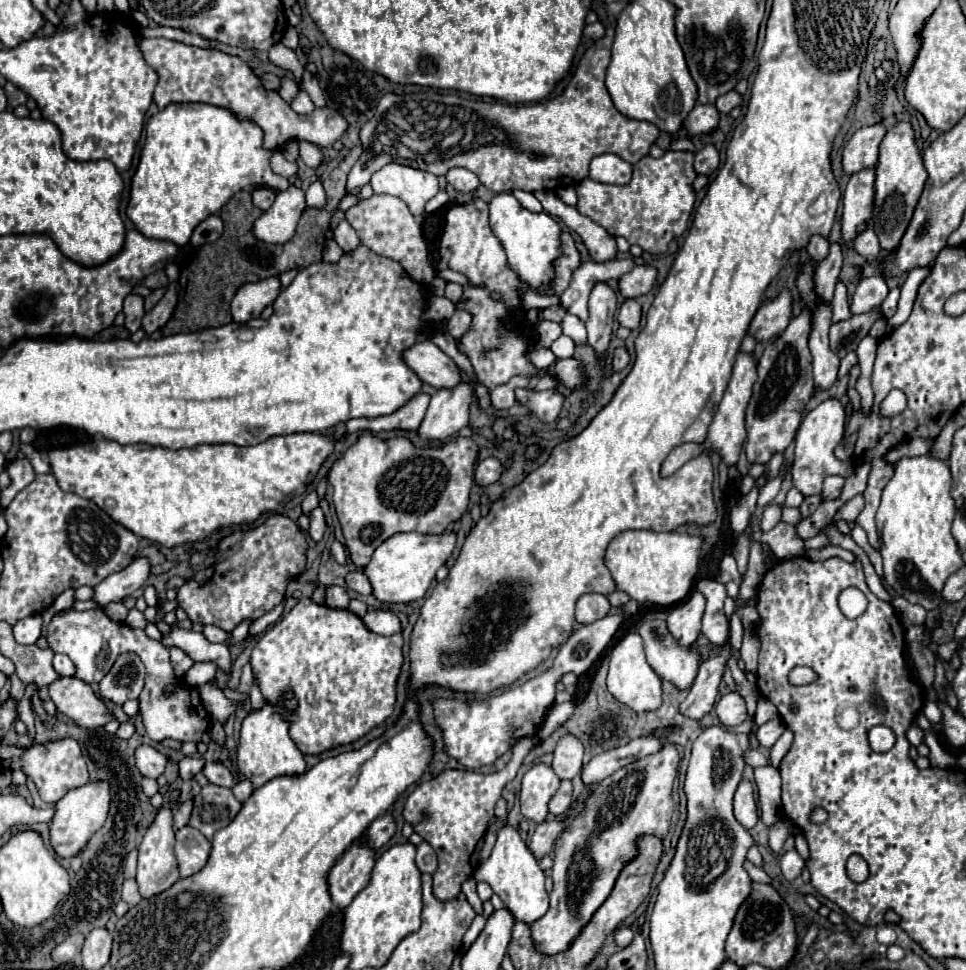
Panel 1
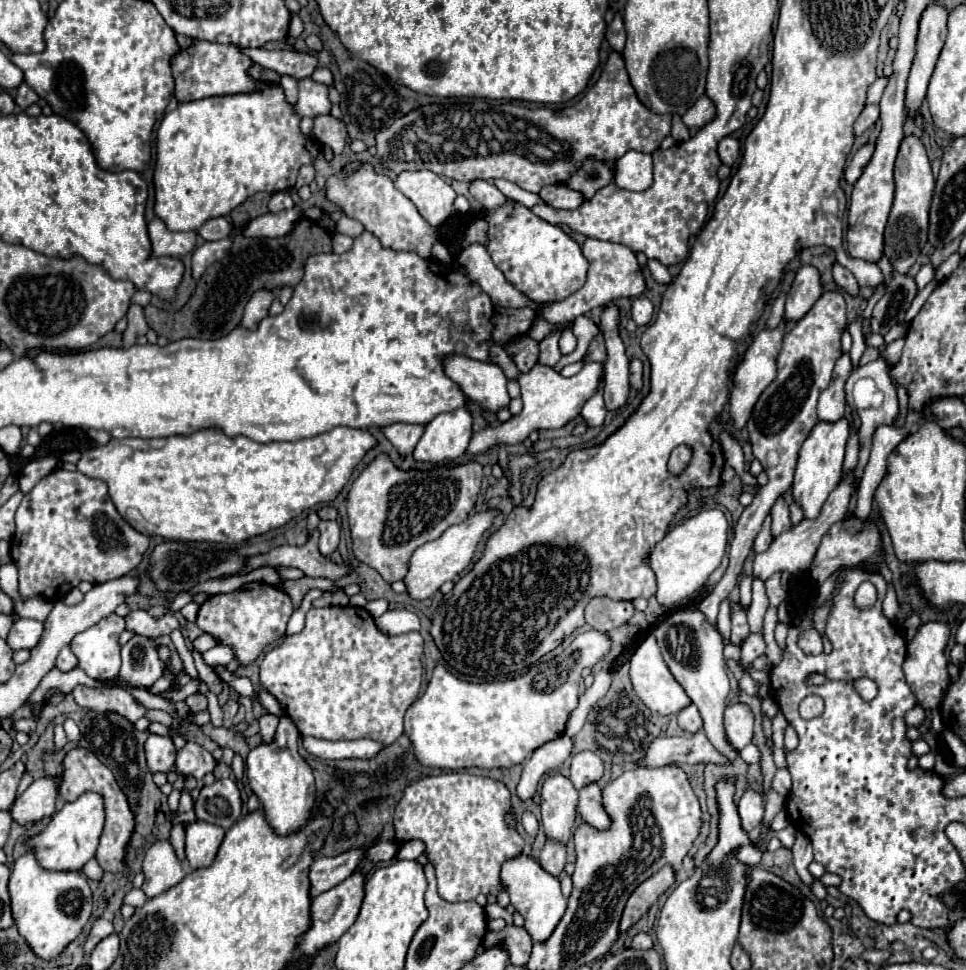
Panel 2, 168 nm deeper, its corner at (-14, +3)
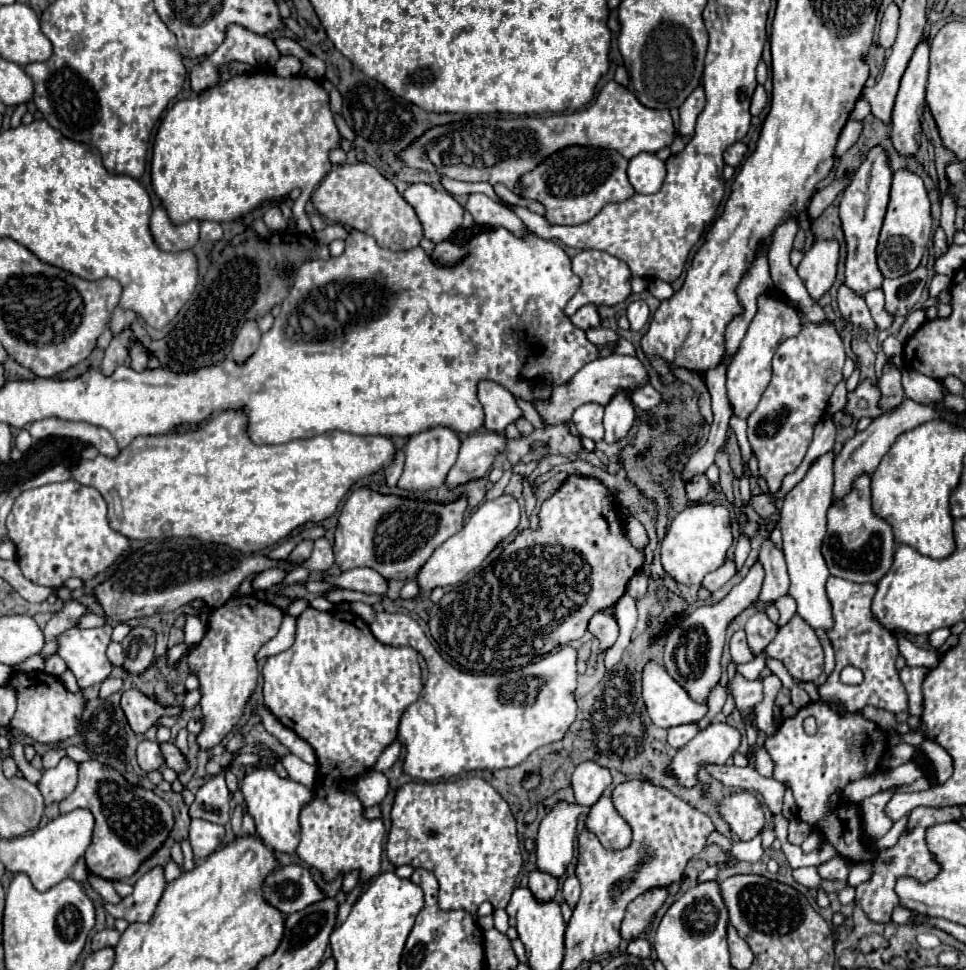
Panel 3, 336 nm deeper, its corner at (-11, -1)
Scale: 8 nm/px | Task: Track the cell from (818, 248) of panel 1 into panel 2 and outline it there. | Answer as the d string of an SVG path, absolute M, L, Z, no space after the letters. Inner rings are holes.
M833 263L833 277L835 277L835 283L841 289L845 289L845 291L849 291L853 295L859 293L859 283L855 281L853 273L849 269L845 269L841 263Z

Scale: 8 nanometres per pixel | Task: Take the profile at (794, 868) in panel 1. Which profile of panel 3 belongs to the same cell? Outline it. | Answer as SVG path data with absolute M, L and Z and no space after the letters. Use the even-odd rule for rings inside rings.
M838 857L838 859L832 859L832 861L822 863L822 865L818 867L818 873L820 873L820 877L824 877L824 879L840 879L840 881L844 881L844 879L848 879L850 865L852 865L850 859L846 861L844 857Z

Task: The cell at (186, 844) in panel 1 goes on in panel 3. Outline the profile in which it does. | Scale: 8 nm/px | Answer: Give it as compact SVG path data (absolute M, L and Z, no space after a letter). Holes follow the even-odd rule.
M192 819L190 825L190 845L194 849L196 861L212 855L224 839L224 827L216 823L208 823L206 819Z

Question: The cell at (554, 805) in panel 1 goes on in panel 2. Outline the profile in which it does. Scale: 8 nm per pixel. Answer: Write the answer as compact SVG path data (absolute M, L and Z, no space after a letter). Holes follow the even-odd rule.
M595 783L579 789L579 815L585 823L597 829L605 829L609 825L609 817L601 805L601 789Z

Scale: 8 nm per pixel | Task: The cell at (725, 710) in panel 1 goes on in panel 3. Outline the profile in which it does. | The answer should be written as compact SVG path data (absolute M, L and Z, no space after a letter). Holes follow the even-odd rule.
M714 723L704 731L678 749L672 757L666 773L676 777L680 787L694 787L698 785L698 771L706 765L724 765L740 745L738 729L730 727L728 723Z

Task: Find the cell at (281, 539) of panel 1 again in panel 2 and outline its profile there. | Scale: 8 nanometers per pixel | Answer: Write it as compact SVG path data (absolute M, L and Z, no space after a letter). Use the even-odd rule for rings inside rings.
M251 583L227 595L207 597L207 601L199 607L197 625L205 633L215 635L223 645L231 645L241 665L247 665L253 663L269 643L275 643L285 635L291 613L291 599L285 591L267 583Z

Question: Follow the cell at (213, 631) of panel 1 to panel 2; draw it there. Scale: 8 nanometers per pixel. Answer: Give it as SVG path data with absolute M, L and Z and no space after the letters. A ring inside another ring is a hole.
M203 633L201 637L197 637L197 639L193 641L193 649L197 649L199 653L205 653L205 651L213 649L215 645L219 645L219 641L217 641L213 635L207 635L207 633Z

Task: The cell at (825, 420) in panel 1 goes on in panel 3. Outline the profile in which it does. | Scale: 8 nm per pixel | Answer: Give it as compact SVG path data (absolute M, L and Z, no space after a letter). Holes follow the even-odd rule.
M826 453L816 463L812 463L806 477L786 495L784 505L780 509L780 529L782 529L782 553L788 565L790 575L790 589L788 595L796 601L796 613L812 627L830 631L834 627L832 619L832 605L826 595L826 581L830 571L822 557L822 539L826 535L826 511L832 503L832 461L834 455Z

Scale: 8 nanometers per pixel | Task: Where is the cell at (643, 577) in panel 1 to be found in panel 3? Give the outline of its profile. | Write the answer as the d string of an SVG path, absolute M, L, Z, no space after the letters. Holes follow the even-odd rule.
M696 503L680 511L668 525L668 533L660 543L662 567L676 583L700 585L710 571L716 571L724 563L730 545L732 545L732 525L728 507L712 503Z

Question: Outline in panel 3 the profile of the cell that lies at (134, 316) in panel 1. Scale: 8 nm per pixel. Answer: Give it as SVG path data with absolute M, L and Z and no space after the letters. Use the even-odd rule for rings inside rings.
M124 329L118 337L112 339L108 349L104 351L104 359L102 359L102 365L100 365L100 373L102 375L112 375L112 371L126 361L126 357L128 357L128 343L132 343L134 339L136 337L134 337L132 329Z

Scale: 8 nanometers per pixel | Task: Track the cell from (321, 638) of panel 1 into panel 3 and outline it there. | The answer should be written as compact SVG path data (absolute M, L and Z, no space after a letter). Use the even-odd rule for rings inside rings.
M304 609L300 619L300 633L290 649L266 659L264 703L266 709L298 737L308 741L318 755L318 775L312 791L312 801L300 811L300 845L298 857L318 869L324 881L334 881L338 875L358 871L360 883L370 883L380 873L382 839L386 827L382 819L366 819L364 805L354 791L344 789L352 779L364 775L380 757L380 753L396 739L398 723L408 705L412 705L422 691L422 671L418 665L418 651L412 647L386 647L372 633L358 615Z

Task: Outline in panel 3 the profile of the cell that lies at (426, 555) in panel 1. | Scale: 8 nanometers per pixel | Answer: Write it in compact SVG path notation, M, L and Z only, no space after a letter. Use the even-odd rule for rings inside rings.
M500 495L498 499L480 505L464 523L464 527L456 535L452 535L446 543L442 543L426 561L426 565L418 571L416 581L420 583L420 589L428 591L434 587L446 587L464 579L518 527L518 523L520 523L520 507L518 501L510 495Z

